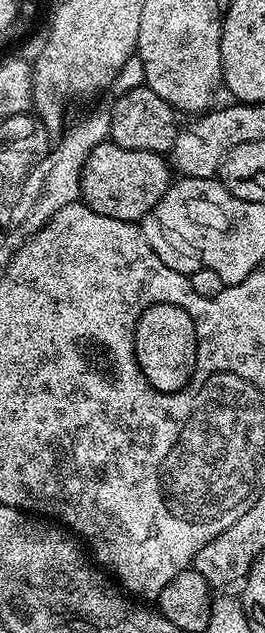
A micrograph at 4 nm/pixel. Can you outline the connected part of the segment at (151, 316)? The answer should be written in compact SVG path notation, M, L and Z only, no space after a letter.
M154 304L136 321L135 357L141 376L159 393L176 393L196 369L197 333L193 319L176 304Z

